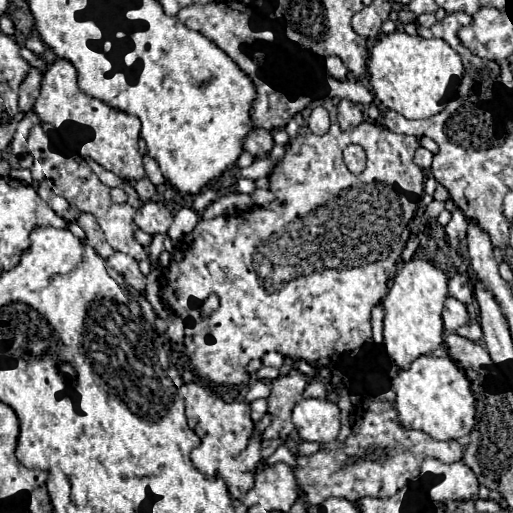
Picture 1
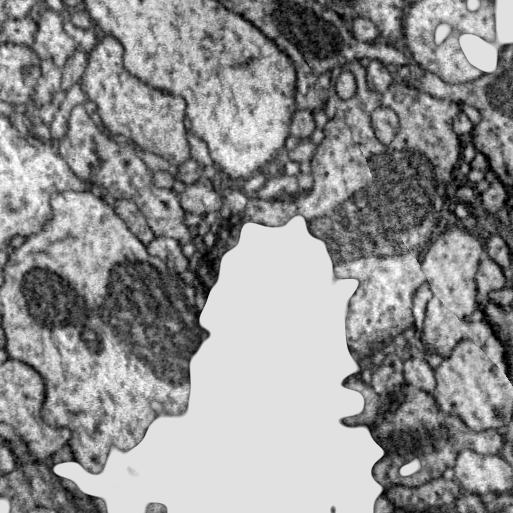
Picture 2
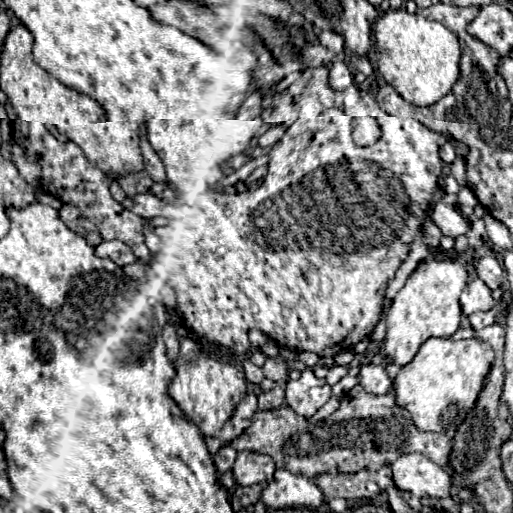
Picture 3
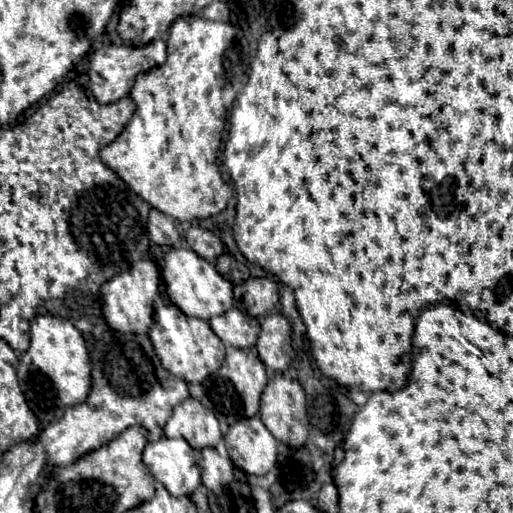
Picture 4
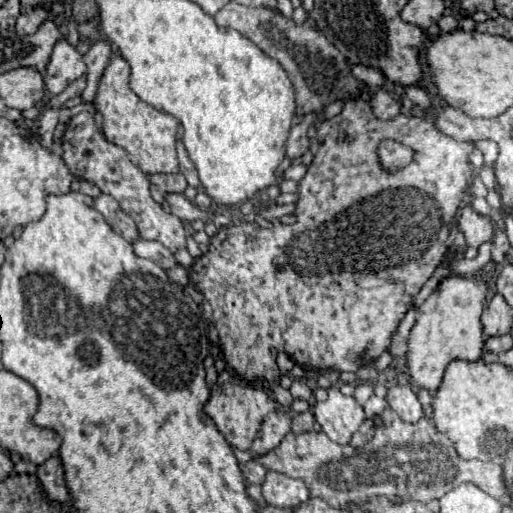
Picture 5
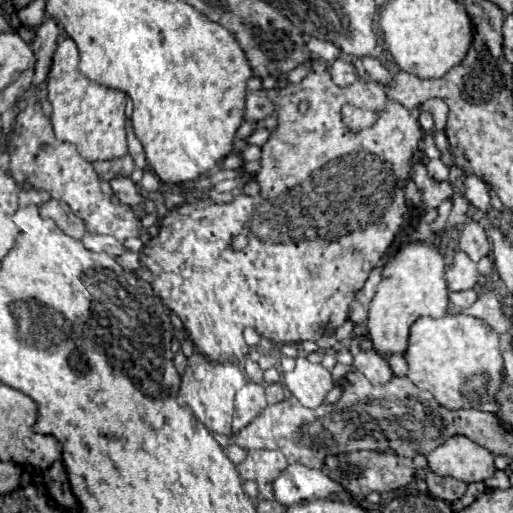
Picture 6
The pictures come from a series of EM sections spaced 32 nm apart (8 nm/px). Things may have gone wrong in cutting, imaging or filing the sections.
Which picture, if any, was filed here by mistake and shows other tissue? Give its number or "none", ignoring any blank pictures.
4

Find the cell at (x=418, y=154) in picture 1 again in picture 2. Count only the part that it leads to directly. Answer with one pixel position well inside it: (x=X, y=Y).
(x=462, y=126)

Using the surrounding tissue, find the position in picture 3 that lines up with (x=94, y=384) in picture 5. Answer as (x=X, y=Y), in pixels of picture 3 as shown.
(x=46, y=383)

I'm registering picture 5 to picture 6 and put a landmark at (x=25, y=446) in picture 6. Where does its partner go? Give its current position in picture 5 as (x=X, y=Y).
(x=25, y=435)

